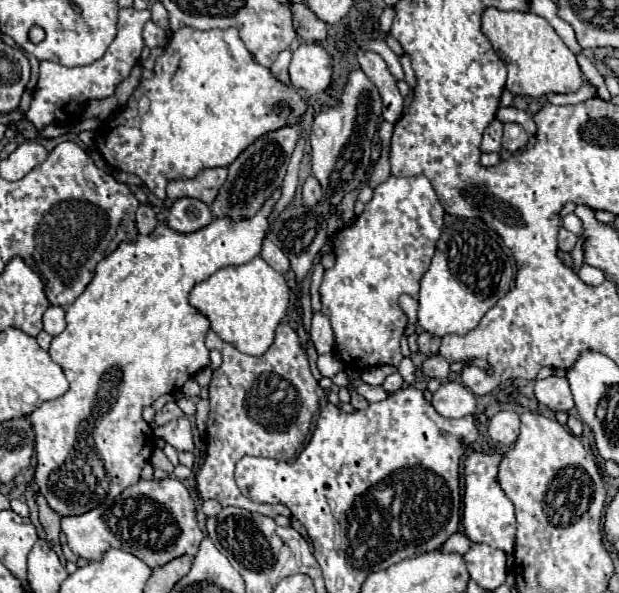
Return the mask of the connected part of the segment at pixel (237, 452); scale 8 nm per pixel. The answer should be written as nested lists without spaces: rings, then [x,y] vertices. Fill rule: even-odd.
[[[280,323],[278,329],[276,329],[276,335],[274,335],[274,343],[260,357],[240,353],[236,347],[224,343],[214,331],[208,331],[206,345],[210,349],[220,349],[224,361],[214,371],[212,381],[210,381],[210,415],[208,415],[208,437],[206,437],[208,449],[206,449],[204,465],[200,467],[200,471],[196,475],[196,489],[198,489],[202,499],[214,499],[222,507],[234,505],[234,507],[242,507],[242,509],[248,509],[248,511],[258,511],[258,513],[268,515],[268,517],[276,517],[276,515],[290,517],[290,509],[284,507],[284,505],[262,505],[262,503],[254,503],[254,501],[246,499],[234,483],[234,465],[244,455],[272,457],[272,459],[290,461],[300,451],[302,443],[306,441],[312,417],[318,411],[320,399],[324,397],[324,391],[320,389],[318,381],[310,373],[308,357],[300,347],[298,335],[288,323]]]

